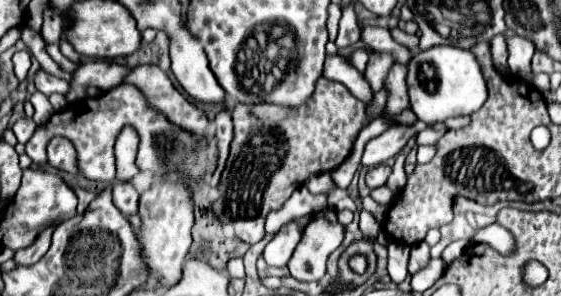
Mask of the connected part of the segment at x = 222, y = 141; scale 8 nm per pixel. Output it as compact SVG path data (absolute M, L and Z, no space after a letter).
M221 110L215 118L217 124L217 146L219 146L219 154L229 154L229 144L233 140L233 122L231 122L231 114L229 110Z

